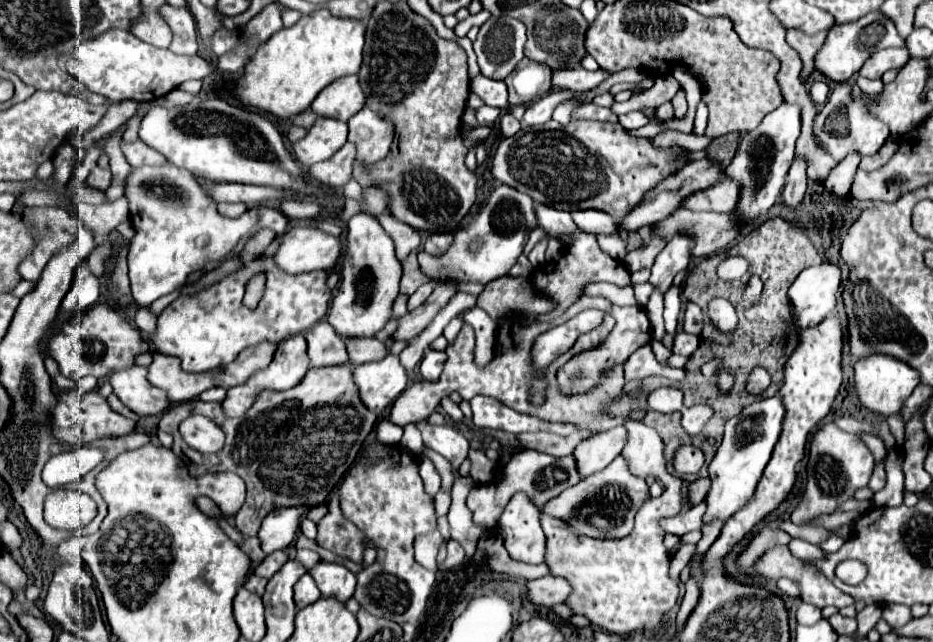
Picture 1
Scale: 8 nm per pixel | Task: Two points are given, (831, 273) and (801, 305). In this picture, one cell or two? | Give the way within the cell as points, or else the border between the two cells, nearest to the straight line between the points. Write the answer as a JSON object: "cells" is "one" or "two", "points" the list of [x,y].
{"cells":"one","points":[[813,285]]}

